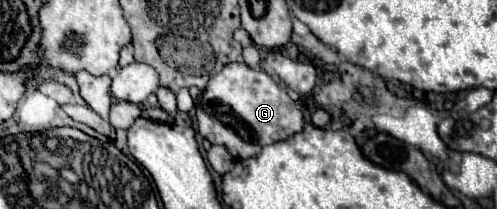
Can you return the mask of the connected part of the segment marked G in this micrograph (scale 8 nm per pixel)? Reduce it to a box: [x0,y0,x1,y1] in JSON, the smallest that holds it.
[197,62,303,160]

